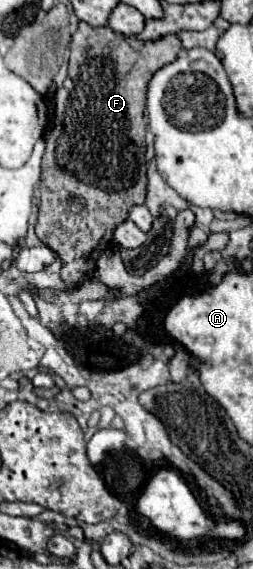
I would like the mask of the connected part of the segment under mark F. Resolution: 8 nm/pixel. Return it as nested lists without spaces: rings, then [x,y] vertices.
[[[79,23],[77,33],[71,39],[71,57],[69,57],[69,77],[65,79],[65,83],[57,89],[55,93],[55,125],[47,137],[47,149],[43,155],[43,167],[41,167],[41,199],[39,199],[39,217],[37,217],[37,225],[35,225],[35,233],[37,237],[51,247],[59,257],[61,257],[61,277],[65,283],[69,285],[79,285],[79,281],[85,275],[93,275],[95,271],[95,263],[101,255],[101,251],[109,245],[113,247],[113,227],[117,227],[117,223],[123,223],[127,219],[129,207],[133,203],[143,203],[145,201],[145,191],[147,191],[147,167],[145,167],[145,97],[147,97],[147,83],[153,77],[153,73],[157,69],[161,69],[163,65],[171,63],[173,59],[177,59],[181,51],[181,41],[177,35],[165,35],[157,41],[141,41],[137,37],[125,37],[121,33],[111,31],[109,27],[89,27],[87,23]]]

